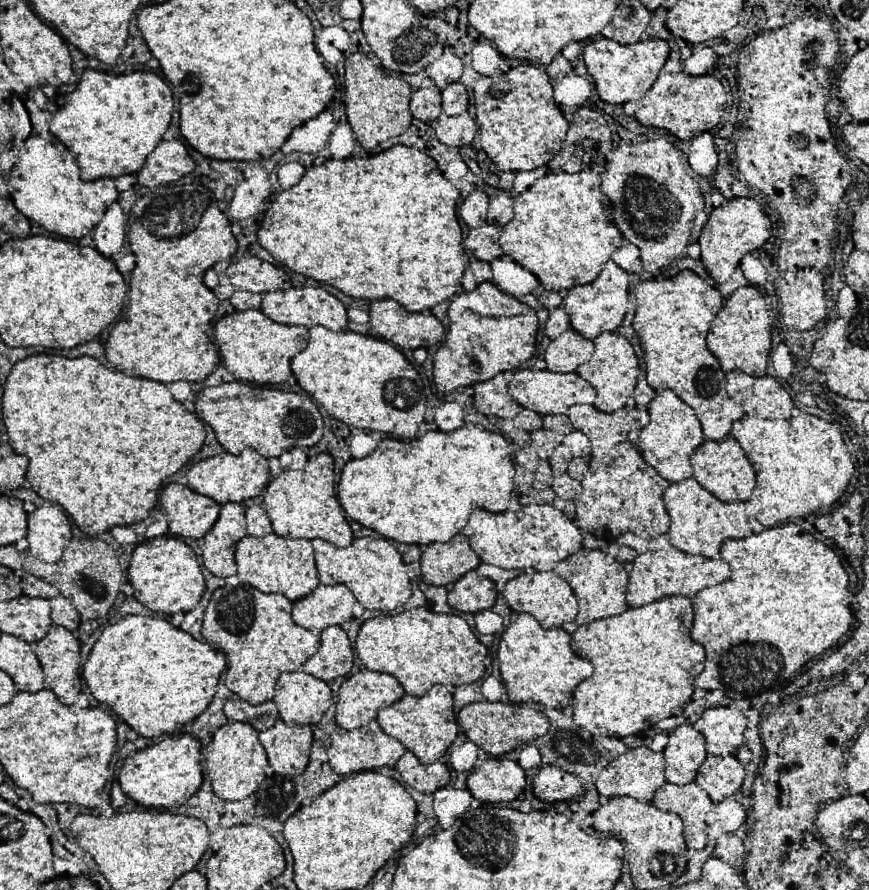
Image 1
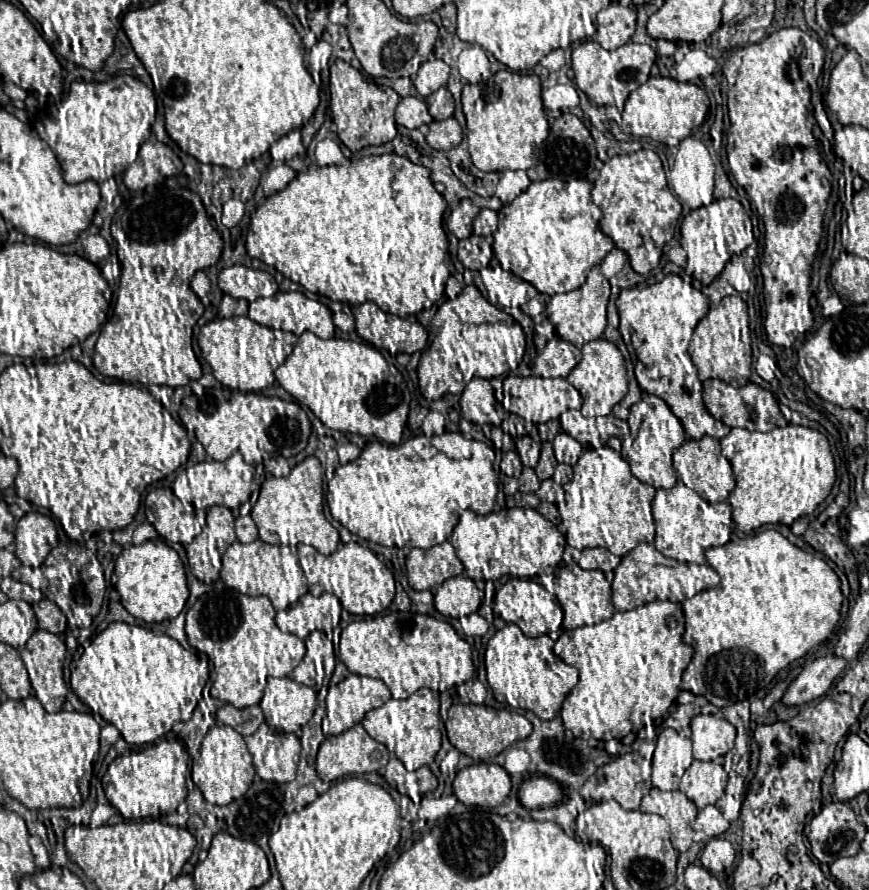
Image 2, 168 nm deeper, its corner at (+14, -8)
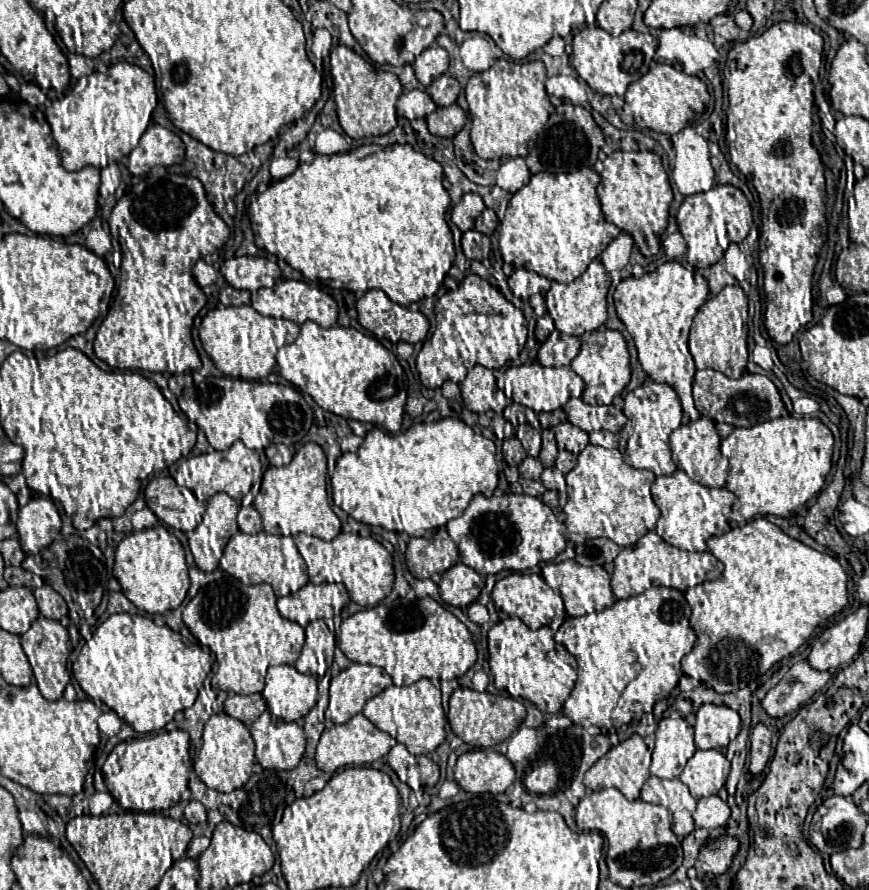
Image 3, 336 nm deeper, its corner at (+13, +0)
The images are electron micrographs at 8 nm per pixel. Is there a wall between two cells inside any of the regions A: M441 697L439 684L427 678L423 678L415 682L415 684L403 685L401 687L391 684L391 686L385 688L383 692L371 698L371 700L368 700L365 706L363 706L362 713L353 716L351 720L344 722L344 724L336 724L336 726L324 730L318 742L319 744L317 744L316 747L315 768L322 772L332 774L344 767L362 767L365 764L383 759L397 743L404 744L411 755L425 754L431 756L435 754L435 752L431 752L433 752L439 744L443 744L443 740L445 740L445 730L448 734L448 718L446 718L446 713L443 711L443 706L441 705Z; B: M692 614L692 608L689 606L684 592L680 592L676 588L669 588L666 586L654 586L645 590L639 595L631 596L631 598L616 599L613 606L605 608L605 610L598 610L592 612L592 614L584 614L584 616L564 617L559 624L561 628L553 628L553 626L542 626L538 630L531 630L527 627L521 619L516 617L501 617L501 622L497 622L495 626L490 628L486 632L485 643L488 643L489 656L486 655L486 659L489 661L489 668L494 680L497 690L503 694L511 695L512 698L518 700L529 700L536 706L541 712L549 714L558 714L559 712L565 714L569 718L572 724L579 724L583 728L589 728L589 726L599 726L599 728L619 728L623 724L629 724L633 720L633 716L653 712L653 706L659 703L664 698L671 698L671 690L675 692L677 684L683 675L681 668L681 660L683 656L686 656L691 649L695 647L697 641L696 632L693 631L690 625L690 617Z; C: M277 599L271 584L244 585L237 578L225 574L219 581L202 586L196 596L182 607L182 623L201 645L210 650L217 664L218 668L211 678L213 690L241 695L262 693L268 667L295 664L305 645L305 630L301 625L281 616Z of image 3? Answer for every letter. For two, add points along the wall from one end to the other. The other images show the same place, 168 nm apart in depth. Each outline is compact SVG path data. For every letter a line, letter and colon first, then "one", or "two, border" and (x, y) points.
A: two, border (362, 712), (381, 730), (387, 730), (397, 742)
B: two, border (555, 628), (553, 638), (576, 661), (576, 680), (566, 697), (561, 709), (562, 711)
C: one

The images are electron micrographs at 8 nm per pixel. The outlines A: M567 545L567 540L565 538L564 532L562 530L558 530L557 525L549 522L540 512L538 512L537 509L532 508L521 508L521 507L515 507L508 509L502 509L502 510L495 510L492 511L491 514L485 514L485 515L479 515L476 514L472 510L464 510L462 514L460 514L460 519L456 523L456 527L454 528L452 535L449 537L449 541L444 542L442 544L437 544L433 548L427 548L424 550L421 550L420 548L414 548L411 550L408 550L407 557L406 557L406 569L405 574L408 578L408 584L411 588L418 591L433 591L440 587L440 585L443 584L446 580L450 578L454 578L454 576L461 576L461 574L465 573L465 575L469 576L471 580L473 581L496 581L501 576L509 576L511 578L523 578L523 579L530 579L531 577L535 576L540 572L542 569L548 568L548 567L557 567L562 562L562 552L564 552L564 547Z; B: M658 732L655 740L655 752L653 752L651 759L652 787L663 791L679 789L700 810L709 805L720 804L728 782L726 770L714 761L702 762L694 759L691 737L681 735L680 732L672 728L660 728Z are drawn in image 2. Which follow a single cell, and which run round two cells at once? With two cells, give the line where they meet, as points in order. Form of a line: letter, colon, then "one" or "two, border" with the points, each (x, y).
A: two, border (449, 540), (456, 556), (465, 572)
B: two, border (694, 759), (683, 772), (678, 784), (679, 788)

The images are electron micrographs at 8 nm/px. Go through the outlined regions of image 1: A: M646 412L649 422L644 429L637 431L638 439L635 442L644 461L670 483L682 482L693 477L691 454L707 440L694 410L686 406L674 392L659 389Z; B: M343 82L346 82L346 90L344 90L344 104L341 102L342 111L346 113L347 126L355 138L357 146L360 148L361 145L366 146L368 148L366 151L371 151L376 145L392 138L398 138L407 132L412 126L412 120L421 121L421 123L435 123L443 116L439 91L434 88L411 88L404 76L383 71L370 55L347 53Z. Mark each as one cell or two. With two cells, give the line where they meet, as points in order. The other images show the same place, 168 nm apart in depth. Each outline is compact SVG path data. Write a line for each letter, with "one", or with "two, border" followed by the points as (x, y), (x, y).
A: one
B: two, border (414, 89), (409, 102), (413, 119)

